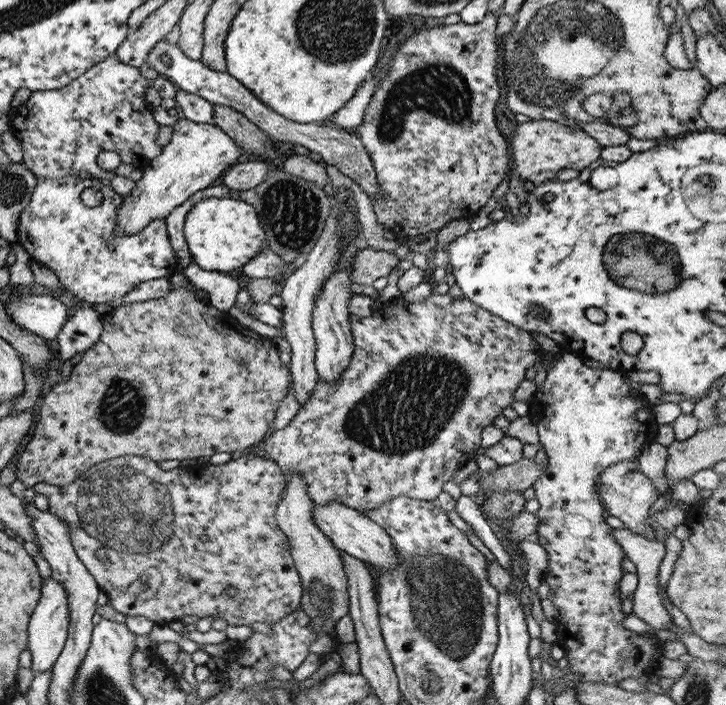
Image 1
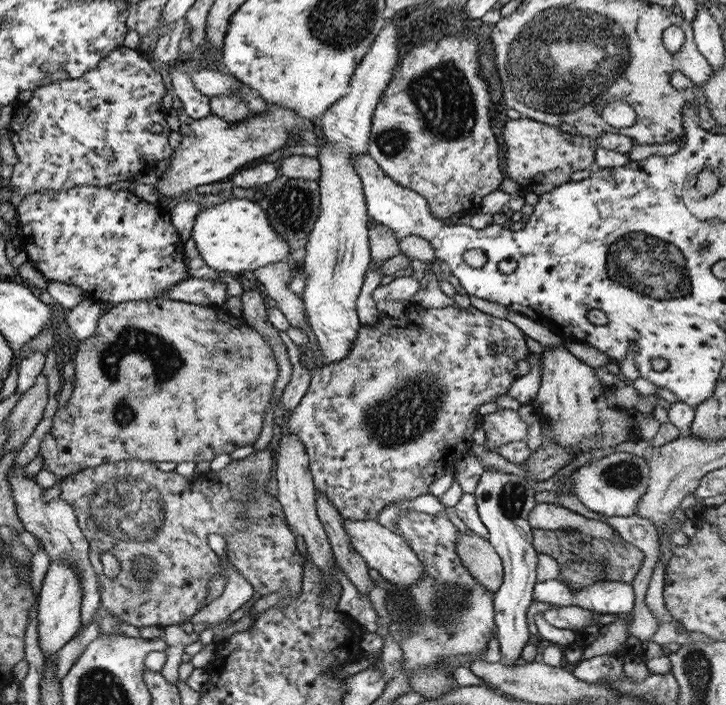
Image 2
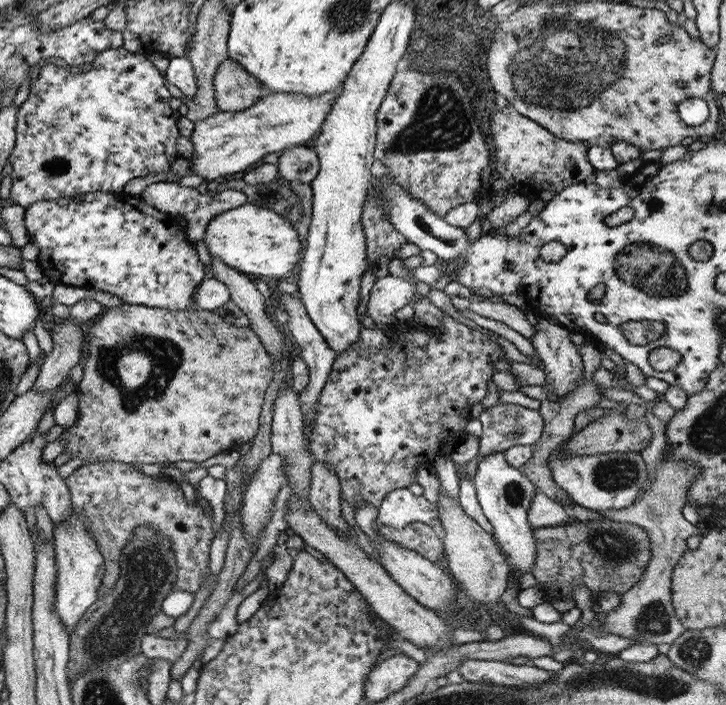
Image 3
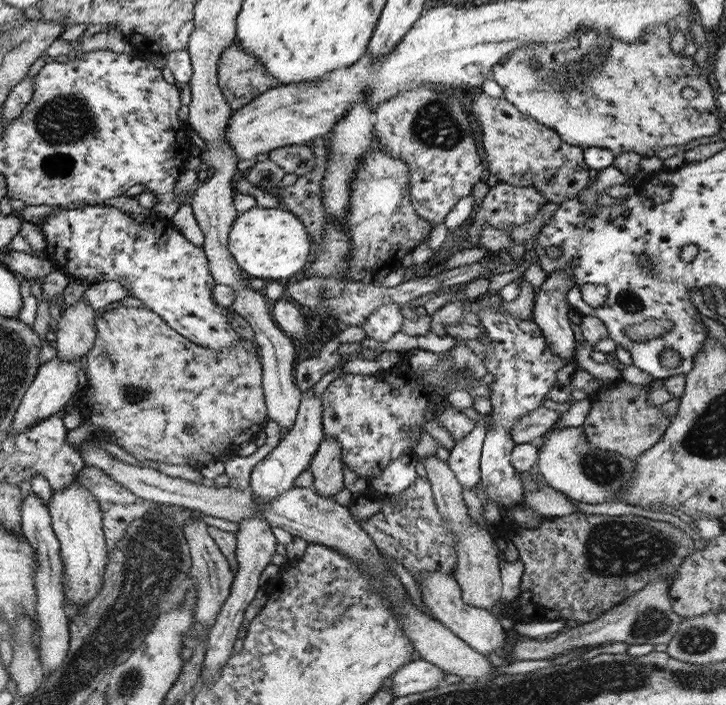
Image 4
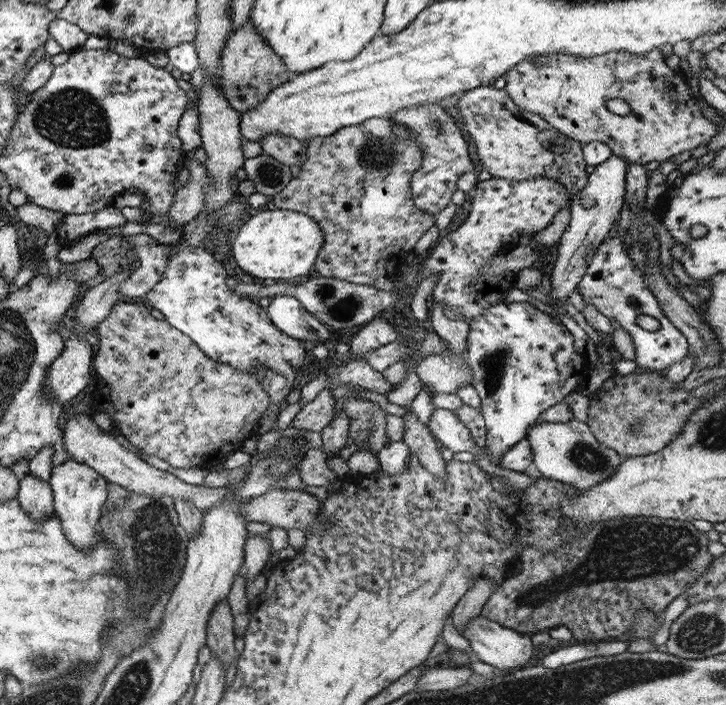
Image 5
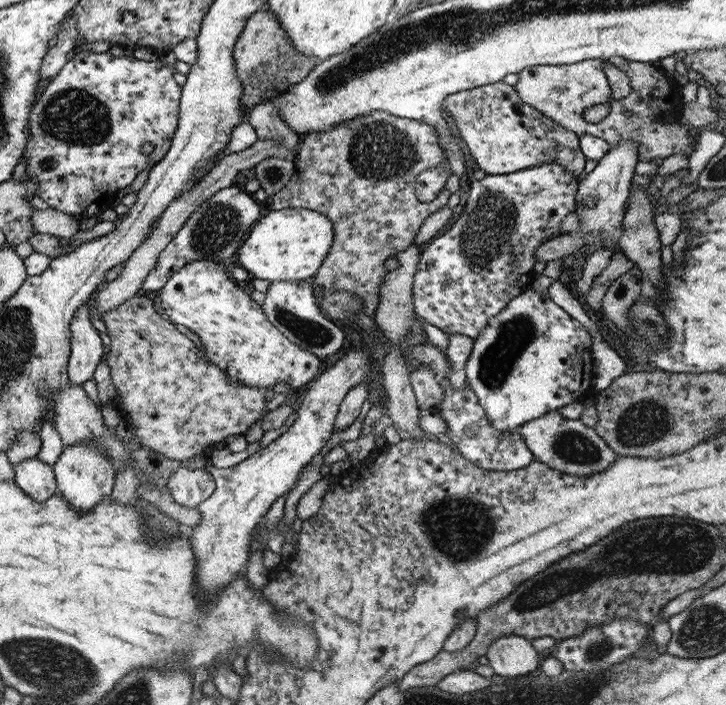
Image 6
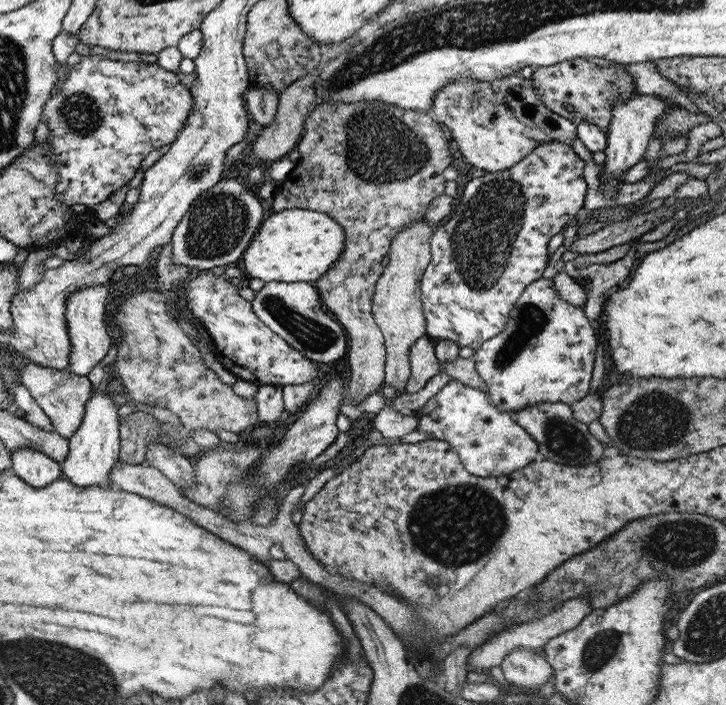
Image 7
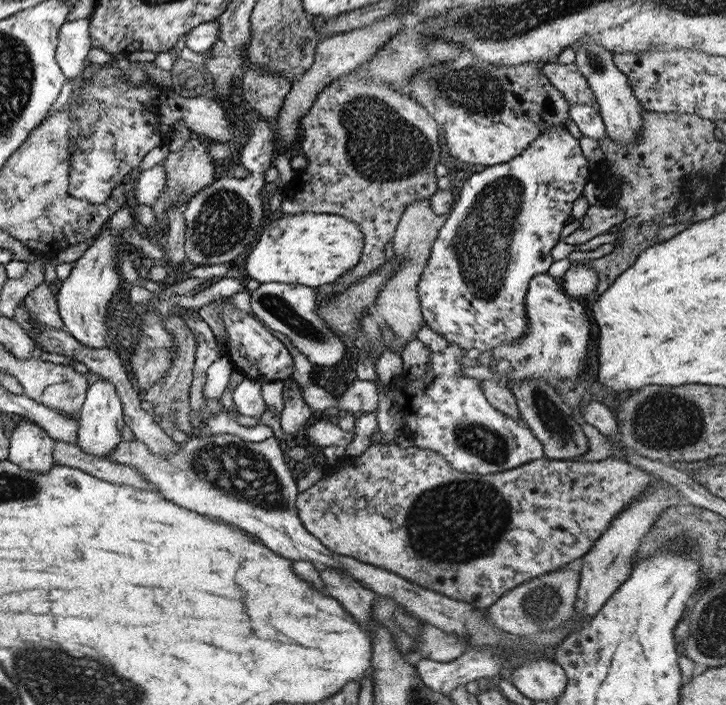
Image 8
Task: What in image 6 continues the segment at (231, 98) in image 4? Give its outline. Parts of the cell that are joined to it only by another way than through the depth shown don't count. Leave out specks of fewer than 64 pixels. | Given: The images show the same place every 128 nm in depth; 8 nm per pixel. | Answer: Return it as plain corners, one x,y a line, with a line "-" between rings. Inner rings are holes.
267,6
257,10
247,19
233,45
236,80
243,90
239,100
241,110
247,112
257,104
273,102
279,92
303,80
315,64
315,58
301,56
299,52
295,52
283,28
279,26
279,20
271,10
267,10

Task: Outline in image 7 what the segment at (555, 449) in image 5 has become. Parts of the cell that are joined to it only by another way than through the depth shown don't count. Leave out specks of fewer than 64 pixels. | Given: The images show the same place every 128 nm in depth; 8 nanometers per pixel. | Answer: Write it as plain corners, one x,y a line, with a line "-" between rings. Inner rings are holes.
537,402
533,406
527,406
519,412
515,412
514,420
535,440
539,458
545,458
565,464
565,466
587,466
602,460
607,454
599,440
596,440
587,431
585,423
575,420
567,404
559,402

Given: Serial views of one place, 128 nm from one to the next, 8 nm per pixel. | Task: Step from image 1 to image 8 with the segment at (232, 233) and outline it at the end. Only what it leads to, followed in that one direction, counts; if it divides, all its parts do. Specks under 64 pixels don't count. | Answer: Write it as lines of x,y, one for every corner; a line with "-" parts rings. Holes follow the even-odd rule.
289,214
267,224
247,254
245,268
251,279
263,283
302,284
311,288
333,283
355,266
363,247
357,224
331,214

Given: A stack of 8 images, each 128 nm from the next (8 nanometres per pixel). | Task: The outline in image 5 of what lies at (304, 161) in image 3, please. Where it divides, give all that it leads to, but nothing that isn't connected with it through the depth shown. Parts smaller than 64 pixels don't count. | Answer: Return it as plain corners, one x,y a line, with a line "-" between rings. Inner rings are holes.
267,134
260,142
262,153
285,166
301,166
307,161
306,146
290,137

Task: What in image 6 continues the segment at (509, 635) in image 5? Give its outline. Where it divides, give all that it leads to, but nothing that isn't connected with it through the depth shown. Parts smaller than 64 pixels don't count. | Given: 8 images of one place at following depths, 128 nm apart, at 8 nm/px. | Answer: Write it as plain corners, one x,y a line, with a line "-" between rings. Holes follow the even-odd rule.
509,634
491,641
484,655
487,666
494,674
505,678
534,672
540,662
537,653
530,641

